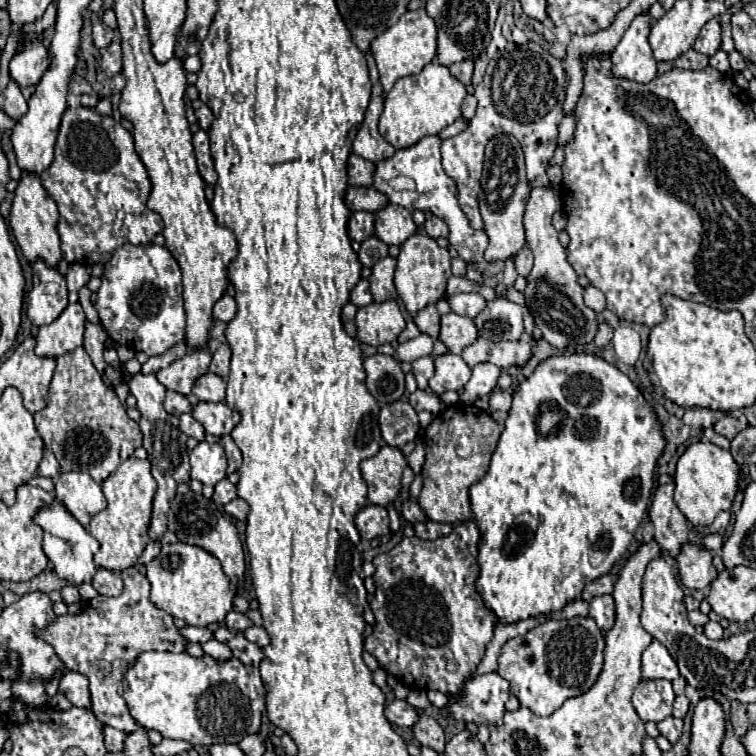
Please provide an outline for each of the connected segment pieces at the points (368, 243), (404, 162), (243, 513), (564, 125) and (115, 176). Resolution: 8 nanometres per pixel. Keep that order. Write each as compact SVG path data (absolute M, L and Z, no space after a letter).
M371 236L371 238L367 238L365 242L361 242L361 248L359 248L357 256L359 256L359 262L361 262L363 266L371 268L375 262L379 262L381 258L387 256L387 244L381 242L379 238Z
M425 136L417 144L409 148L397 150L391 158L385 158L375 164L373 172L373 188L379 190L389 198L389 202L399 204L407 210L421 210L433 212L449 226L449 244L459 252L459 258L467 262L475 262L477 266L483 264L483 252L487 248L487 234L485 230L475 230L469 224L467 214L461 210L457 200L457 184L449 178L441 166L439 154L439 136Z
M233 498L229 504L225 504L223 506L223 510L229 514L229 516L233 516L233 518L237 518L237 520L247 520L247 514L249 514L249 506L247 506L247 502L245 500L241 500L241 498Z
M565 116L559 124L559 144L567 144L569 138L573 138L573 130L575 130L575 116Z
M67 108L61 120L55 158L49 168L41 172L43 186L51 194L51 198L59 206L59 236L61 236L61 252L69 264L105 264L123 244L149 244L161 230L163 220L159 214L147 208L147 198L151 194L151 180L147 176L145 164L137 156L133 148L133 136L111 116L101 116L91 108Z

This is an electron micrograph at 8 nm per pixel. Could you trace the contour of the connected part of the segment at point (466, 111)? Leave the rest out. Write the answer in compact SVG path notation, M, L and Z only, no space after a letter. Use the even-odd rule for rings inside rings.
M467 95L461 106L462 117L470 120L475 115L476 108L477 99L473 95Z

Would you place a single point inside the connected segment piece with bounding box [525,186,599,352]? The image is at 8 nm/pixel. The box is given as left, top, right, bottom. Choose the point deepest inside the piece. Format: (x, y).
(553, 295)

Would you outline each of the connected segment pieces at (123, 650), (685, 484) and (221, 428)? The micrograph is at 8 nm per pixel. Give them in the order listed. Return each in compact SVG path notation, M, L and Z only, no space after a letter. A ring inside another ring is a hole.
M127 568L121 573L125 588L117 598L97 595L89 602L81 614L59 616L49 628L41 632L63 660L67 670L81 672L91 682L91 702L93 714L101 724L113 726L123 732L137 730L137 722L133 722L127 704L123 700L123 676L133 666L137 654L145 650L169 650L169 652L183 652L185 638L173 624L173 618L157 608L149 600L149 580L137 568Z
M699 440L687 446L677 462L675 472L675 502L693 526L707 526L721 510L729 510L739 488L739 466L729 450L723 450L709 440Z
M197 402L191 410L193 418L203 424L203 428L213 436L223 436L237 426L241 416L231 410L226 402Z

